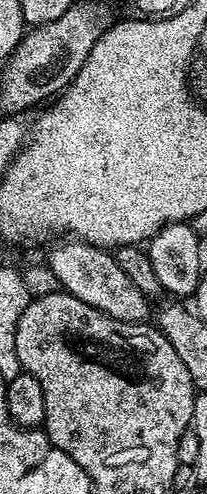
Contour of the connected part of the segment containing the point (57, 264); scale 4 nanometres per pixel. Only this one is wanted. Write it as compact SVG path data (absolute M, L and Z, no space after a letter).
M67 238L64 241L45 259L47 267L51 268L59 280L62 291L73 294L73 298L81 298L81 302L93 306L93 310L101 310L114 320L141 324L148 319L152 305L147 296L134 286L132 279L121 270L116 257L108 249L86 244L78 238Z

